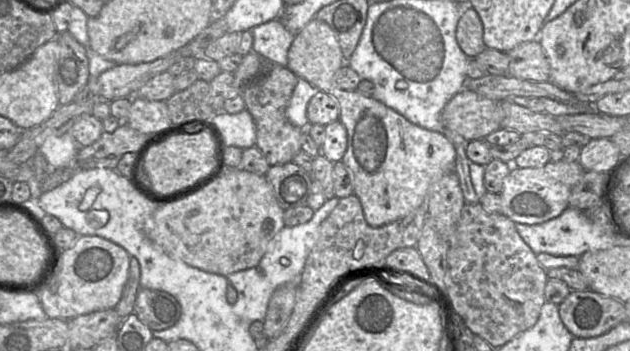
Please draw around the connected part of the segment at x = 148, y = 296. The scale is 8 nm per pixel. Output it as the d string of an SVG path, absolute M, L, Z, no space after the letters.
M140 288L134 313L151 331L162 331L177 323L181 316L181 306L165 291Z

